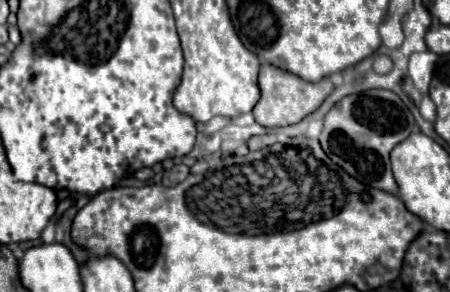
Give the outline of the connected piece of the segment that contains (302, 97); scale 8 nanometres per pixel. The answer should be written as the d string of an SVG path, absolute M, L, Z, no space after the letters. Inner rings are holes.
M264 63L260 67L258 85L260 85L262 97L254 107L254 117L264 127L284 127L284 125L294 125L298 121L302 121L306 115L316 111L334 89L334 85L328 77L318 83L308 83L308 81L304 81L288 71L282 71L270 63Z

